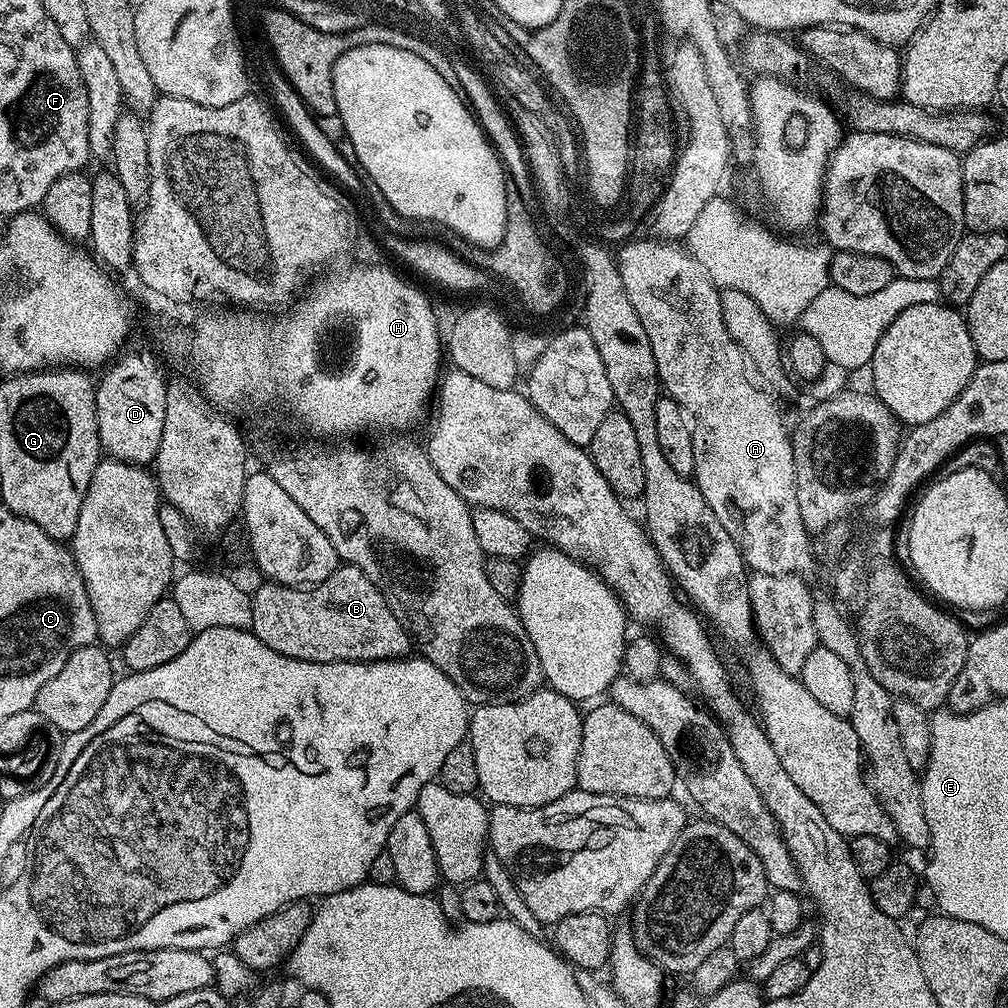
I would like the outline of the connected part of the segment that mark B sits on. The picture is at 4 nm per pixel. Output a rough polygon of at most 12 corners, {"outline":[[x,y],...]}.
{"outline":[[352,564],[251,593],[250,631],[302,662],[395,660],[410,637]]}

